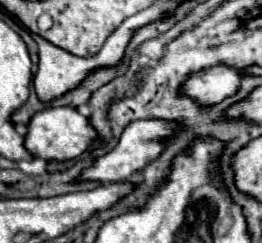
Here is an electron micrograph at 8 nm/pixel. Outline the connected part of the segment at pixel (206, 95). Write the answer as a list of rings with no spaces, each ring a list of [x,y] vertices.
[[[217,65],[201,73],[195,73],[195,77],[189,77],[189,81],[183,87],[183,93],[199,101],[201,105],[213,105],[239,89],[241,75],[243,73],[237,69]]]

